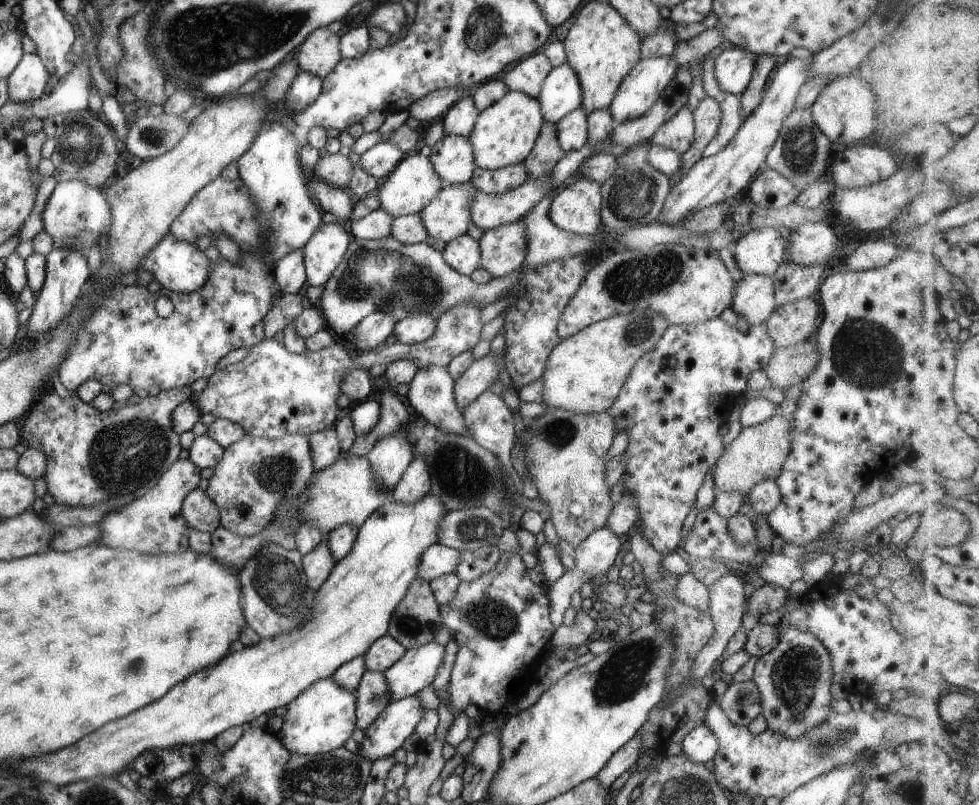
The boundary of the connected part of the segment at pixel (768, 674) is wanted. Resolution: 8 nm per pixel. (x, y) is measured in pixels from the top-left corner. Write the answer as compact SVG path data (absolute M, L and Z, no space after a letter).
M782 622L777 625L779 632L778 644L764 656L759 657L755 664L753 683L758 687L761 696L763 716L767 728L795 739L802 736L808 729L820 724L832 711L830 702L830 685L833 683L833 664L829 650L812 633L797 631Z

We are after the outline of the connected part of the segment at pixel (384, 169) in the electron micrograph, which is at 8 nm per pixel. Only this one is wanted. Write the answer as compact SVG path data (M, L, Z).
M380 141L361 154L361 165L370 176L386 178L404 159L404 153L390 141Z

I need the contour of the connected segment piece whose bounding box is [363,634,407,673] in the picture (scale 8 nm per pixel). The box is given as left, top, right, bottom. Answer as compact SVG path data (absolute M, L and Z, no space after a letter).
M386 634L374 641L374 644L363 654L368 671L383 673L390 668L407 650L390 635Z

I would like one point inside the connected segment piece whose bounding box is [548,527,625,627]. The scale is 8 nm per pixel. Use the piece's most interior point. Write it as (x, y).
(595, 555)

